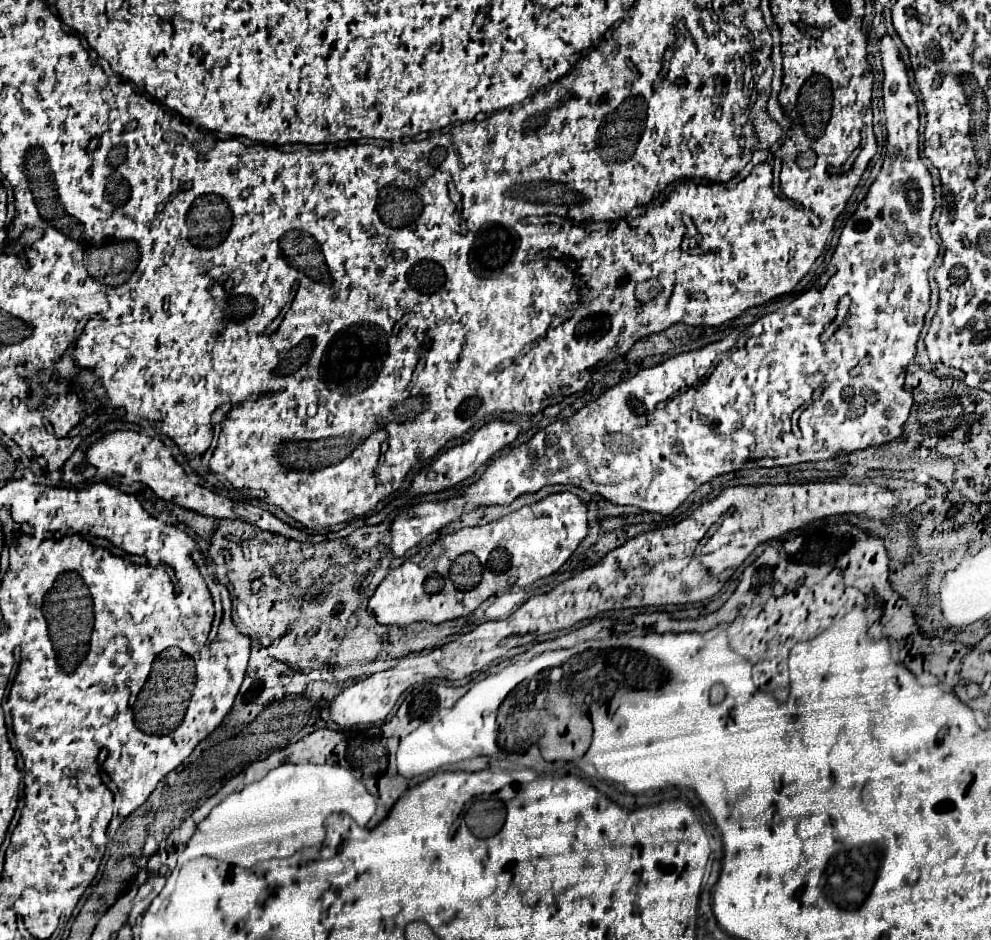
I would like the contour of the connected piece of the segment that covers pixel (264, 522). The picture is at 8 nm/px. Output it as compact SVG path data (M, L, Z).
M262 512L262 518L260 518L260 522L258 522L258 528L260 528L260 530L276 532L276 534L280 534L280 536L284 536L284 538L294 538L294 540L298 540L298 542L310 540L308 534L304 534L304 532L300 532L300 530L284 524L284 522L278 520L276 516L272 516L270 512Z

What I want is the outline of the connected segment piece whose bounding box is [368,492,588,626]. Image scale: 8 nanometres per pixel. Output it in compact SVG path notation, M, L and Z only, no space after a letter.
M572 492L550 494L500 520L462 528L390 570L368 602L368 612L384 626L448 622L470 616L484 600L502 592L510 578L528 586L554 574L588 532L588 506Z

